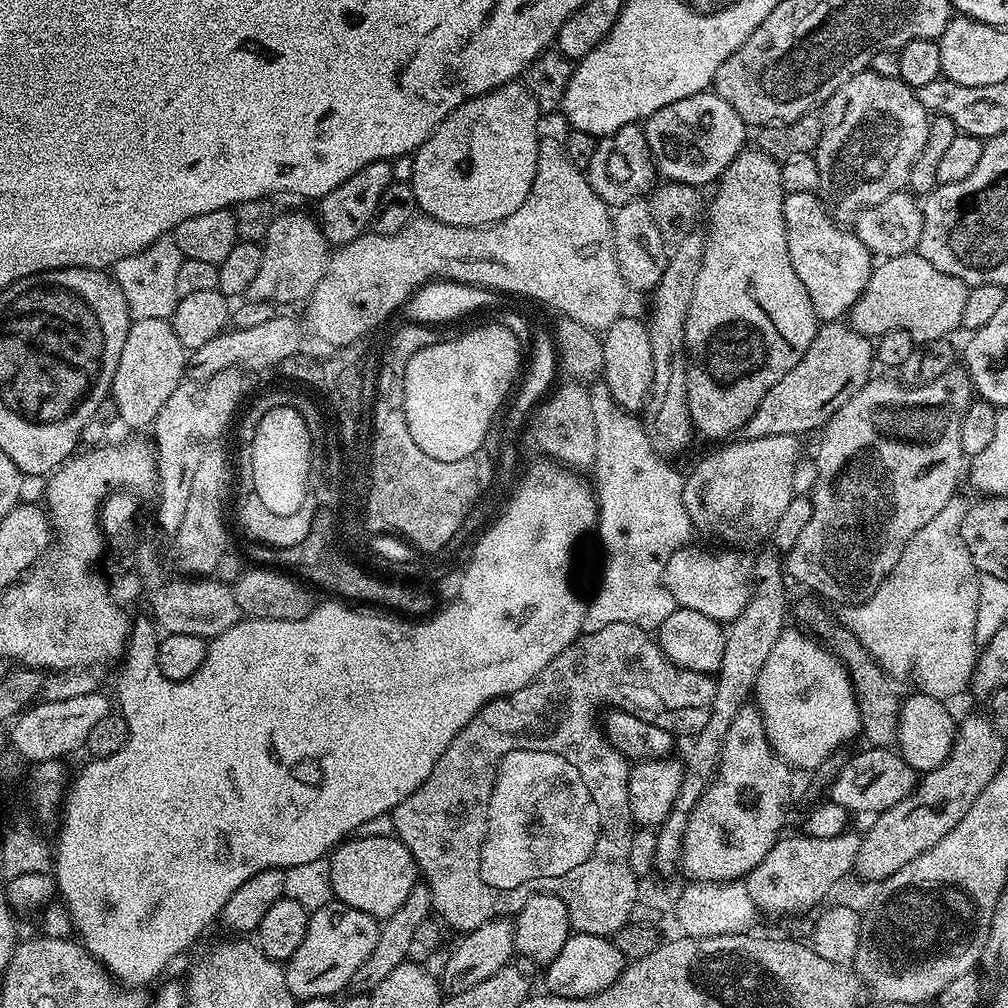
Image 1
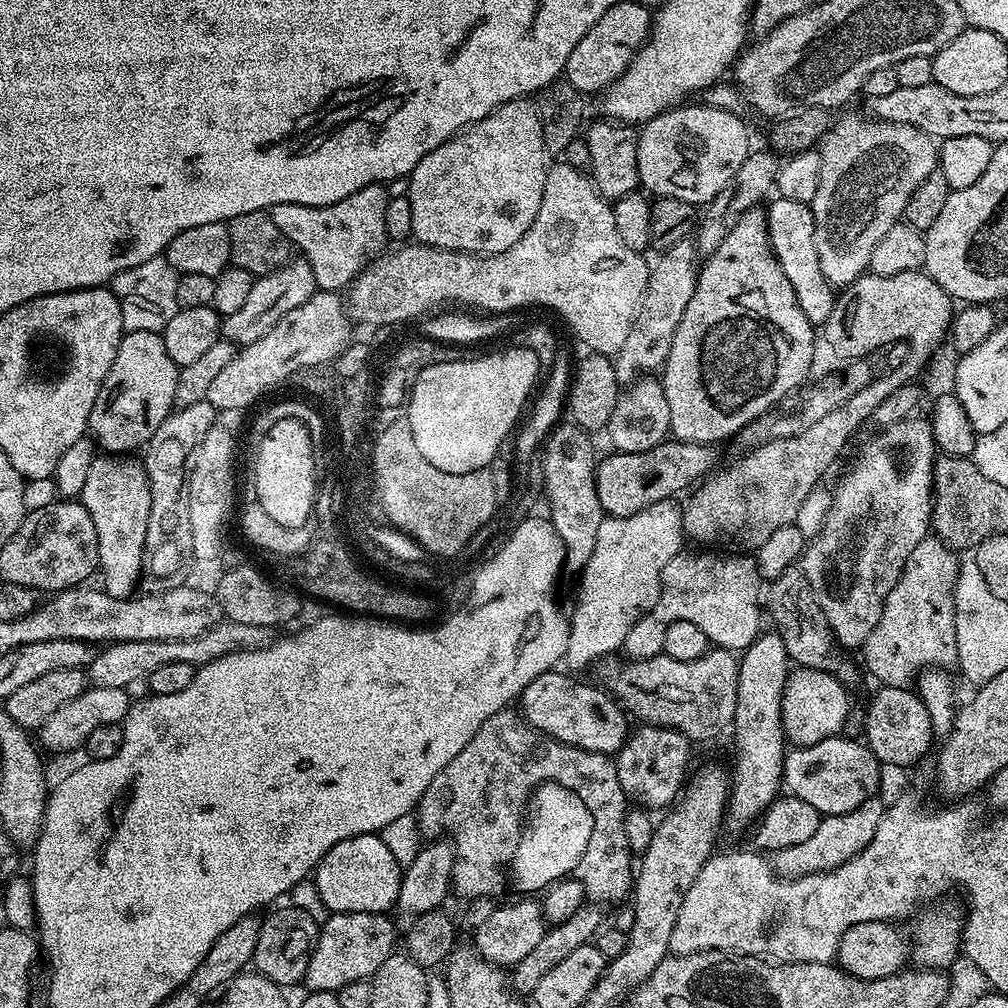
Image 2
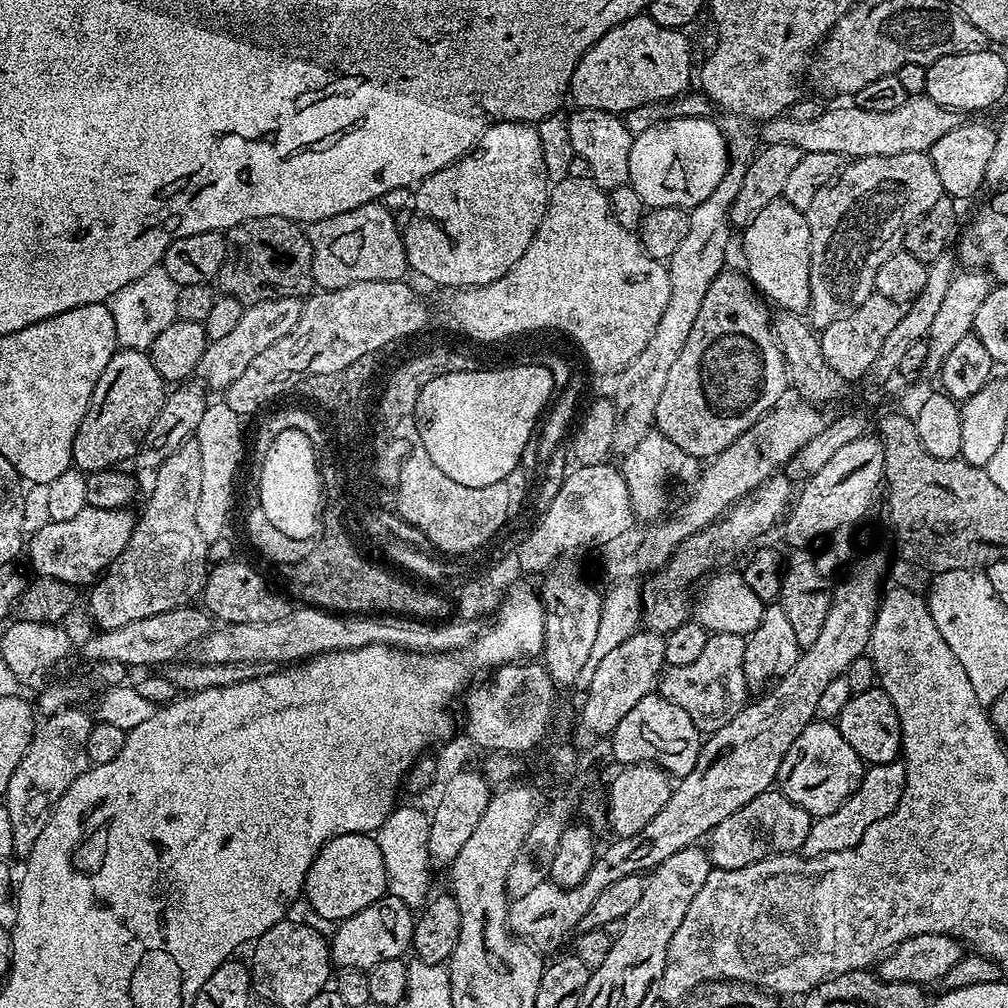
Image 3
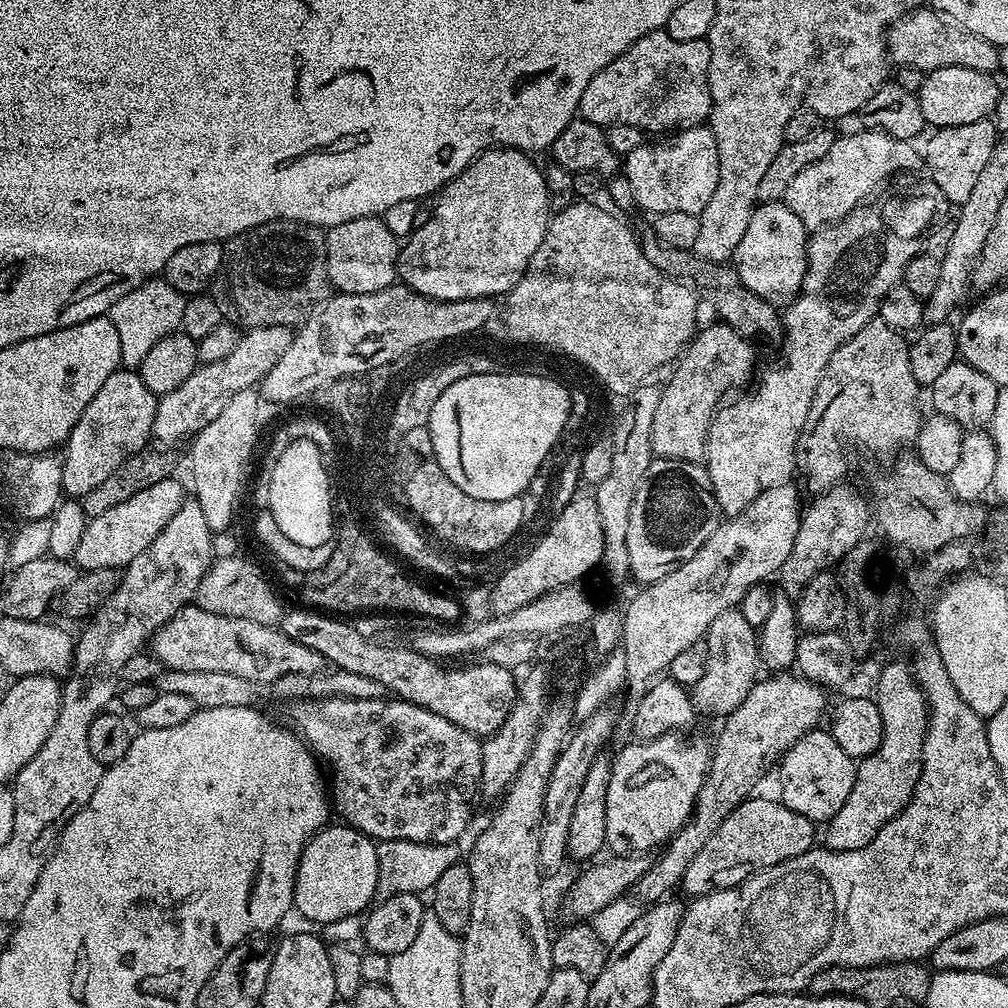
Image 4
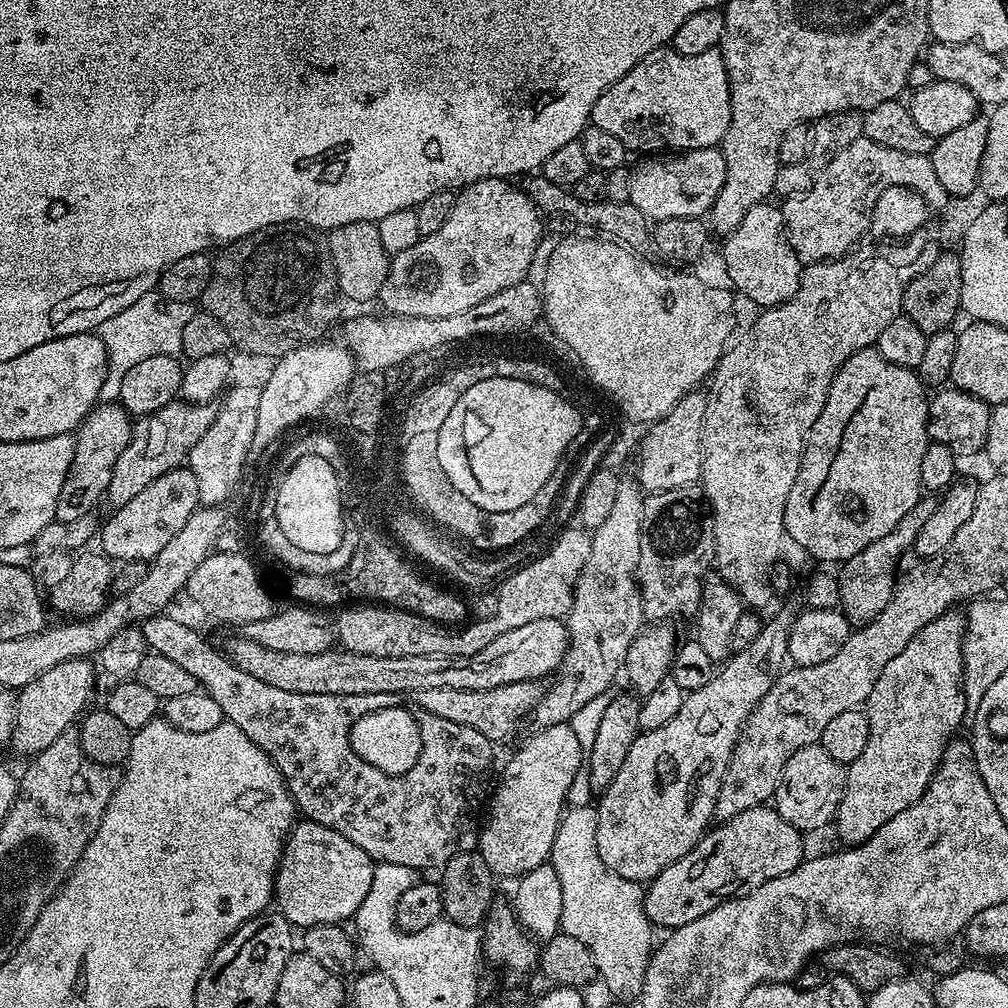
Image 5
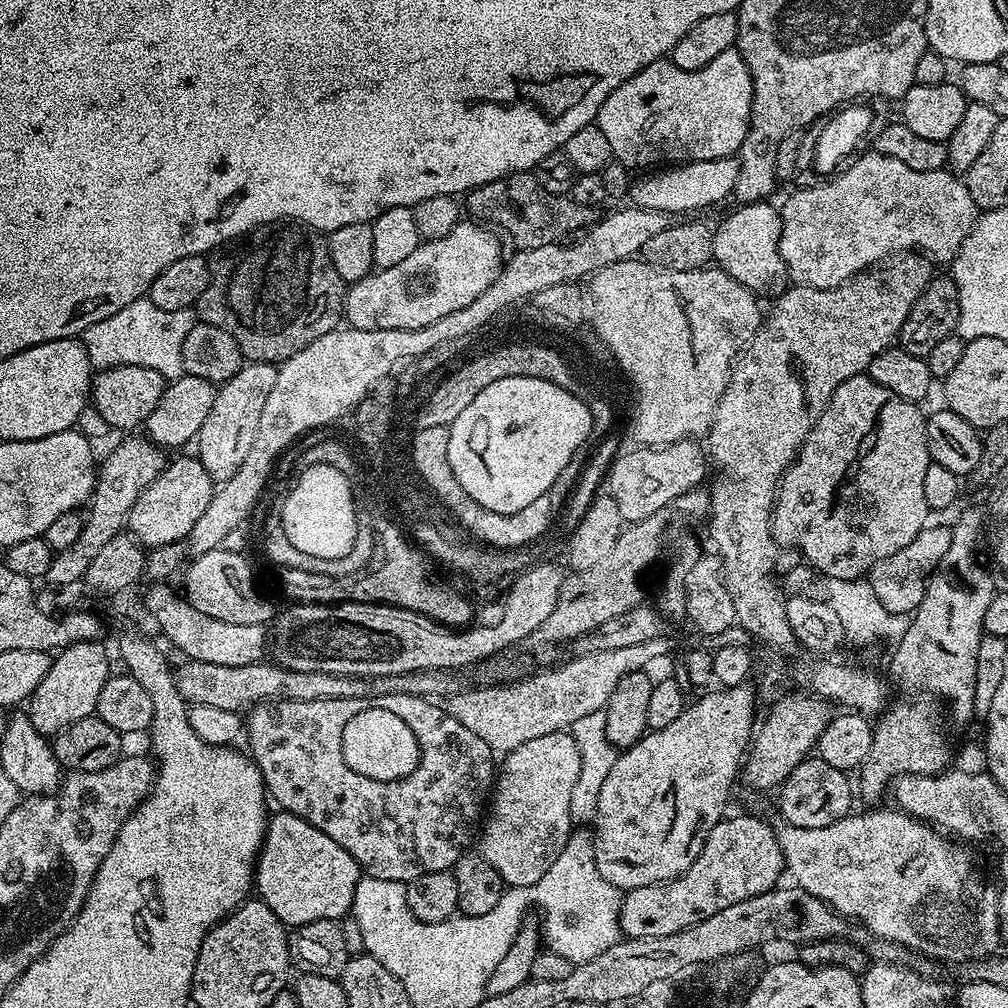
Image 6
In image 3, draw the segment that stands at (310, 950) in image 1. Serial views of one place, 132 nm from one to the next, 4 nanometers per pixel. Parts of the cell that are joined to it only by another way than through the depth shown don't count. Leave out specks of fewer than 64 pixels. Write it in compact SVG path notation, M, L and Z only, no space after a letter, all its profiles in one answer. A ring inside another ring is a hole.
M384 895L378 902L358 910L350 918L339 921L330 936L332 963L337 969L359 968L367 970L378 966L378 962L401 959L412 946L414 912L396 896Z

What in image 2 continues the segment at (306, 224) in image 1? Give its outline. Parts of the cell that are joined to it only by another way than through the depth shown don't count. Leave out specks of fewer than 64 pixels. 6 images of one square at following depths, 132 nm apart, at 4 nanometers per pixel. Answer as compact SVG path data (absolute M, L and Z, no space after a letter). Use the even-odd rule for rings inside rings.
M303 258L293 259L287 266L272 272L269 276L253 279L250 295L242 305L242 310L223 317L223 339L237 346L258 342L262 334L269 332L283 316L290 314L290 310L302 306L302 302L306 302L316 291L318 289L314 282L314 274L308 261Z

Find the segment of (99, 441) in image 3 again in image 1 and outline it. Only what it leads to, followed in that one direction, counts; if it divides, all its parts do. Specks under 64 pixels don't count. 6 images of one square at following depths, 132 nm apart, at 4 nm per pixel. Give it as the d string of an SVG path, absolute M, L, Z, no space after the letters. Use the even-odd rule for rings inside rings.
M142 318L128 325L126 342L122 346L122 358L118 358L118 370L114 374L110 398L117 404L119 423L132 428L144 428L155 421L158 410L166 406L166 398L186 376L186 350L174 334L171 319Z

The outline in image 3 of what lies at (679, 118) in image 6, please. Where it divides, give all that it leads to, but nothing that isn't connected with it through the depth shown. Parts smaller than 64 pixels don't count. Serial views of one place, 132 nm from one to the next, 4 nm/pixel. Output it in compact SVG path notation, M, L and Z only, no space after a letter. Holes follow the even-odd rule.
M647 14L614 26L582 54L572 75L570 100L576 108L623 114L634 106L683 96L694 80L692 44L684 36L679 28L658 26Z

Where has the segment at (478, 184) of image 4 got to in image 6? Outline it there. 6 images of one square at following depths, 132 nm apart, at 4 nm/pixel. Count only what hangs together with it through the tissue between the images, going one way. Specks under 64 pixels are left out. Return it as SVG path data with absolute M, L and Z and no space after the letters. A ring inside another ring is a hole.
M464 218L454 226L454 230L450 230L450 234L446 234L446 238L425 240L396 266L369 272L366 278L347 289L344 297L344 316L347 323L362 330L418 330L418 326L439 325L445 314L456 316L463 308L471 309L474 298L478 298L482 290L489 289L490 284L498 278L506 259L506 252L500 249L501 237L496 237L495 234L497 235L491 227L475 219Z

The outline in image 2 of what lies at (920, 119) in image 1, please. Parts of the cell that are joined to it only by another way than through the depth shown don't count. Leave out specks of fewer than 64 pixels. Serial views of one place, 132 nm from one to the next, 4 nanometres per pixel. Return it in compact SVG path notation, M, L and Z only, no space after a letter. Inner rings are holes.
M865 114L865 116L844 116L837 124L835 121L829 127L824 139L820 141L818 151L820 153L820 173L818 174L818 186L814 190L814 198L810 205L812 217L814 218L816 256L819 259L822 274L828 279L829 284L843 290L857 280L858 277L865 275L868 259L872 257L874 246L878 246L878 242L882 242L882 238L886 234L886 230L890 230L890 226L901 223L906 210L906 202L910 202L914 190L918 190L918 186L922 186L922 182L926 182L926 178L930 178L930 174L937 171L938 144L933 137L926 135L925 132L918 130L914 126L890 122L889 120L878 120L871 115Z

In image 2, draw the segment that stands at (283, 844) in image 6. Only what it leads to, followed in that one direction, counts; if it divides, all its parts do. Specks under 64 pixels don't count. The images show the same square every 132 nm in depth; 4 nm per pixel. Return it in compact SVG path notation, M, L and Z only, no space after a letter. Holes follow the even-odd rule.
M365 834L351 836L331 848L316 866L314 883L329 913L387 913L398 898L401 875L402 866L394 854L390 854L383 835Z

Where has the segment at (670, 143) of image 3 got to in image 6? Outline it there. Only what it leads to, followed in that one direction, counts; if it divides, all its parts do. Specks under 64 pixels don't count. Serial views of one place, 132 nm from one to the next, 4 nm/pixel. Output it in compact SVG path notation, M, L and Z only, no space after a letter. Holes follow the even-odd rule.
M736 156L692 160L688 164L674 164L649 171L630 188L630 200L635 207L659 212L696 212L699 208L712 208L731 197L736 191L740 161Z

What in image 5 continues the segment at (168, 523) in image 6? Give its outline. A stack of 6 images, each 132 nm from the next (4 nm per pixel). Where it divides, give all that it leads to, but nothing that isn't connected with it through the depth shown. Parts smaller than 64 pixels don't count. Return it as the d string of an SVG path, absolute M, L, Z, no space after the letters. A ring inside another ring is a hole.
M186 466L170 470L162 474L162 478L150 482L146 490L134 494L134 498L130 498L126 506L115 509L108 521L103 521L98 532L99 547L113 562L150 562L156 557L158 550L162 550L162 546L166 546L166 542L170 542L170 538L174 538L174 534L178 534L178 530L186 526L186 518L196 512L199 504L198 478L194 478L194 474Z

